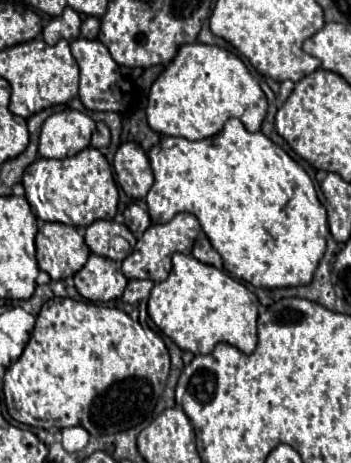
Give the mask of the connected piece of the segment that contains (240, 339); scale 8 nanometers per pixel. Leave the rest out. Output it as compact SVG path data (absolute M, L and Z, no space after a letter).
M184 253L172 255L168 279L154 285L148 301L148 315L180 349L192 351L194 355L210 353L216 343L222 341L238 347L246 355L256 349L258 297L228 273Z

